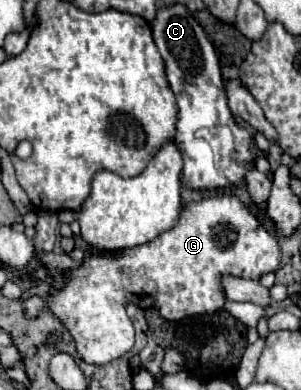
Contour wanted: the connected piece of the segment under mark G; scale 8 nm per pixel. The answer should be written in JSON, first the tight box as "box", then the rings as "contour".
{"box":[49,194,281,364],"contour":[[[215,194],[215,196],[209,196],[209,198],[203,198],[199,202],[191,202],[183,208],[181,212],[181,218],[179,218],[179,226],[177,228],[171,228],[167,232],[163,232],[161,236],[157,236],[153,242],[149,244],[143,244],[143,246],[135,246],[135,248],[129,248],[129,250],[123,250],[123,252],[105,252],[101,256],[89,256],[85,258],[85,264],[77,270],[69,270],[69,282],[59,286],[57,290],[51,292],[51,300],[49,300],[49,308],[55,312],[55,316],[67,326],[67,330],[71,332],[73,340],[75,340],[75,346],[77,346],[77,354],[83,362],[87,364],[107,364],[115,358],[121,358],[123,354],[127,354],[133,346],[133,338],[129,338],[130,332],[134,331],[133,323],[127,312],[125,312],[125,304],[132,303],[137,306],[157,306],[161,310],[161,316],[167,318],[167,320],[181,320],[181,318],[187,318],[187,316],[195,316],[195,314],[211,314],[215,310],[221,310],[223,302],[225,302],[225,296],[223,292],[219,290],[219,276],[221,274],[233,274],[233,276],[241,276],[241,278],[253,278],[253,280],[259,280],[265,272],[277,272],[277,268],[281,266],[281,246],[279,246],[279,240],[269,234],[265,228],[259,228],[261,222],[259,218],[233,194]]]}

